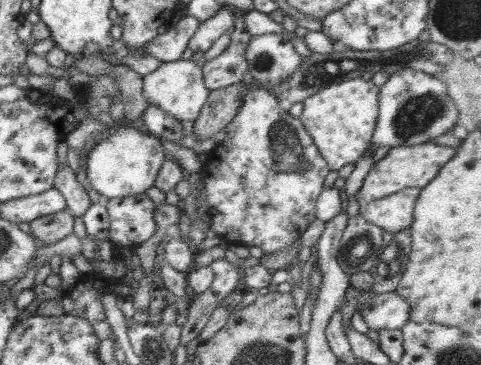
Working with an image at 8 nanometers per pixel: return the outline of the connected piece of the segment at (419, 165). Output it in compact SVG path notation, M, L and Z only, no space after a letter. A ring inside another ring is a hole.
M433 142L392 147L383 159L372 164L371 171L365 176L358 192L359 199L369 203L371 199L381 199L407 187L419 187L423 190L455 155L455 152L456 148L441 146Z

